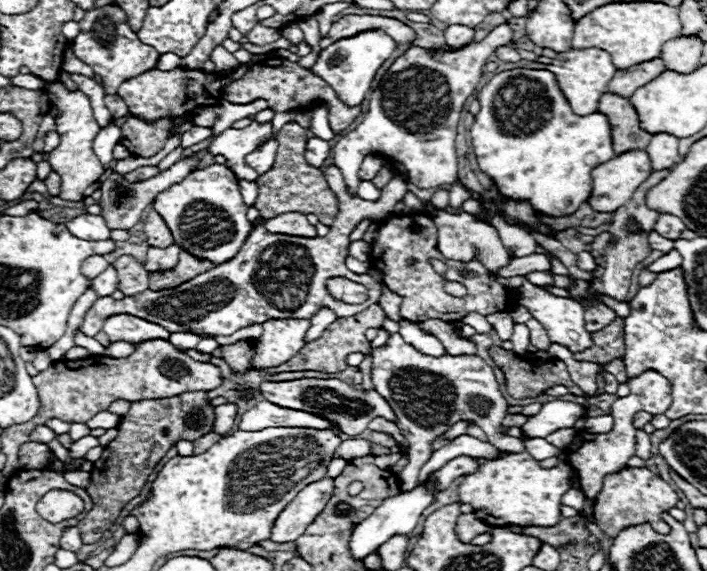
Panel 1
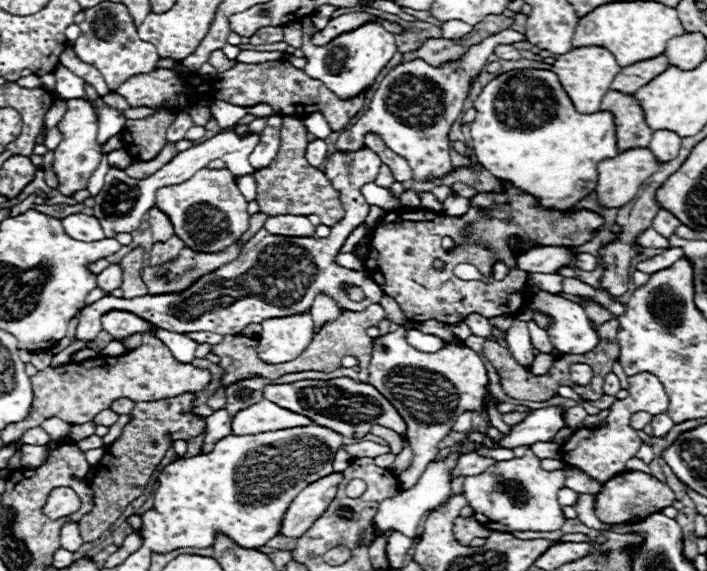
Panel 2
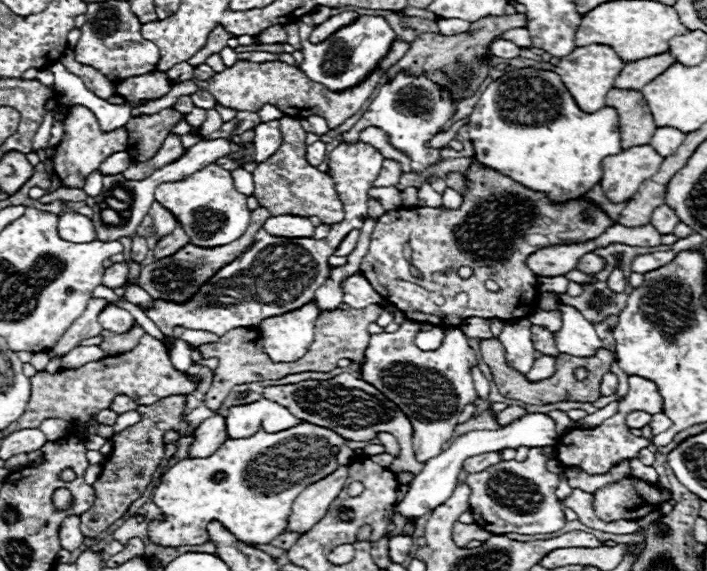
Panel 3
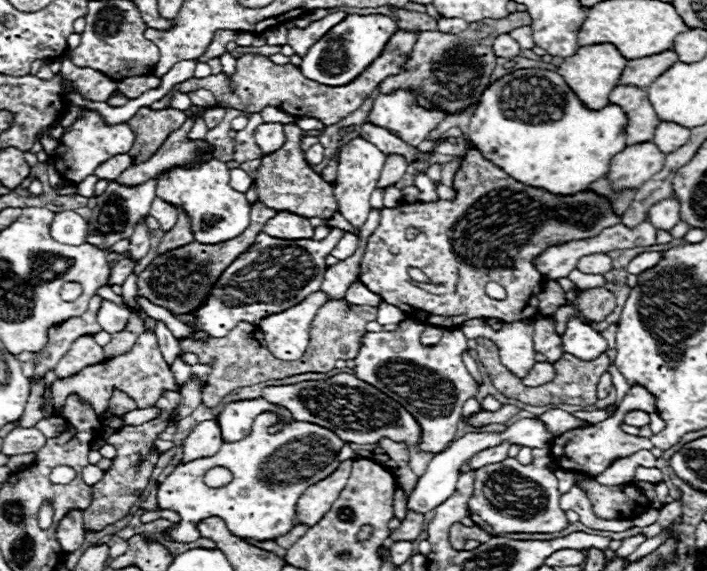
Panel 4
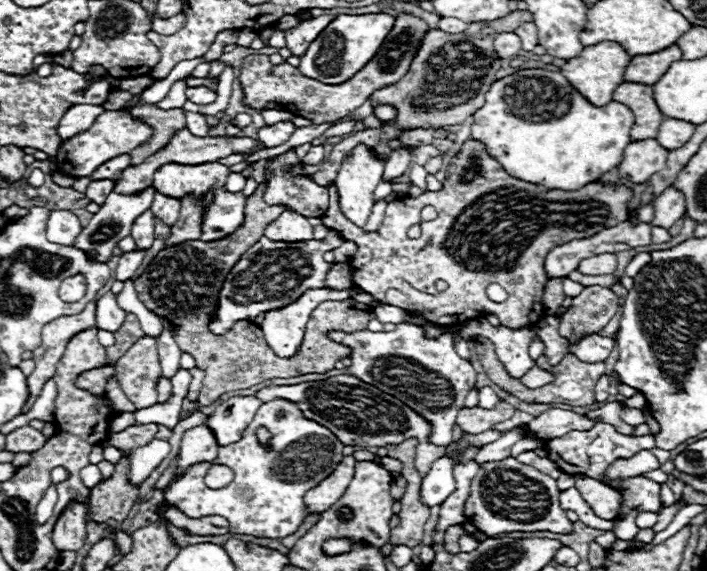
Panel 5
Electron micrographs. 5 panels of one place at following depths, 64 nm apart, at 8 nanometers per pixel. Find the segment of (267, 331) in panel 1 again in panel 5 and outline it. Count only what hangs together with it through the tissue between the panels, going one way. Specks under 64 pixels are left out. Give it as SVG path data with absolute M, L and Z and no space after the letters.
M328 288L308 290L296 302L292 302L292 306L266 312L260 328L264 332L268 346L272 346L274 354L280 358L296 356L304 342L306 324L312 312L318 308L318 304L326 300L346 300L346 298L350 298L350 290L344 292Z

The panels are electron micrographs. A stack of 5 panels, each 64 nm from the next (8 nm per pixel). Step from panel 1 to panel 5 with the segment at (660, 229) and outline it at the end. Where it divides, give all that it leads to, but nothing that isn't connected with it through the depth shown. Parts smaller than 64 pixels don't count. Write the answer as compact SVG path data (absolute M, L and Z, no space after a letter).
M668 188L656 202L654 202L654 220L652 226L660 226L660 228L670 228L676 224L676 220L680 220L684 216L684 196L674 190Z

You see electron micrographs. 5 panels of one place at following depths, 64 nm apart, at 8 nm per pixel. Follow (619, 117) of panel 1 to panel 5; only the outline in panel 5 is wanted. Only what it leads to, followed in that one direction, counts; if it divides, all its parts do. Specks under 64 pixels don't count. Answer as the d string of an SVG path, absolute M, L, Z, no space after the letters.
M622 82L614 90L612 100L628 106L634 112L636 124L630 130L630 142L644 140L644 138L646 140L656 138L664 116L654 102L654 94L652 94L650 86L634 84L634 82Z

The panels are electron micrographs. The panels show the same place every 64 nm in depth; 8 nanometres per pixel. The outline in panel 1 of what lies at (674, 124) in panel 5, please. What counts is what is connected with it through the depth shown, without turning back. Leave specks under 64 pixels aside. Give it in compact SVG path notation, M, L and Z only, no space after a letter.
M660 132L656 136L652 136L648 148L646 148L650 162L652 162L652 170L670 170L674 164L678 164L680 154L678 154L678 138L666 132Z

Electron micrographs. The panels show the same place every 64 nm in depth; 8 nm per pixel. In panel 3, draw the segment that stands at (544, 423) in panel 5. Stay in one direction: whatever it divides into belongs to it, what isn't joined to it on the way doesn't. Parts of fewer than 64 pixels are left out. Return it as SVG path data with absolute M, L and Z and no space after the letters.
M552 410L552 412L548 412L552 418L556 418L556 432L558 434L564 434L568 428L572 428L572 422L570 422L570 418L568 418L568 414L566 412L562 412L562 410Z

